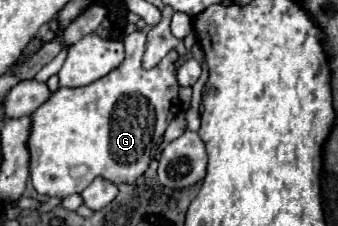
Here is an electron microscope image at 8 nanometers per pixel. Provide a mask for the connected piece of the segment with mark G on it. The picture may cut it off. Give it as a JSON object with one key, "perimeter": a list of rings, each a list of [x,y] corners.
{"perimeter":[[[136,30],[136,32],[128,34],[128,36],[124,38],[124,46],[126,46],[126,58],[124,58],[124,62],[122,62],[116,70],[112,70],[108,76],[104,76],[104,78],[100,78],[100,80],[96,80],[96,82],[92,82],[92,84],[88,84],[88,86],[82,86],[82,88],[58,88],[58,90],[32,114],[32,134],[30,134],[30,138],[28,138],[28,148],[30,148],[30,180],[32,180],[32,186],[34,186],[34,190],[36,190],[38,194],[42,194],[42,196],[58,196],[58,198],[70,196],[70,194],[80,194],[80,192],[82,192],[86,186],[90,186],[90,182],[94,182],[96,178],[104,178],[104,180],[108,180],[108,182],[112,182],[112,184],[116,184],[116,186],[120,186],[120,184],[134,184],[134,182],[148,170],[148,166],[150,166],[150,162],[152,162],[150,148],[152,148],[152,146],[158,146],[158,144],[162,142],[162,136],[164,136],[164,132],[166,132],[170,120],[182,110],[182,108],[180,108],[180,98],[178,98],[178,82],[176,82],[176,76],[174,76],[174,72],[176,72],[176,62],[178,62],[178,52],[176,52],[176,50],[168,52],[154,68],[146,70],[146,68],[142,68],[142,56],[144,56],[144,52],[146,52],[146,34],[144,34],[142,30]]]}

